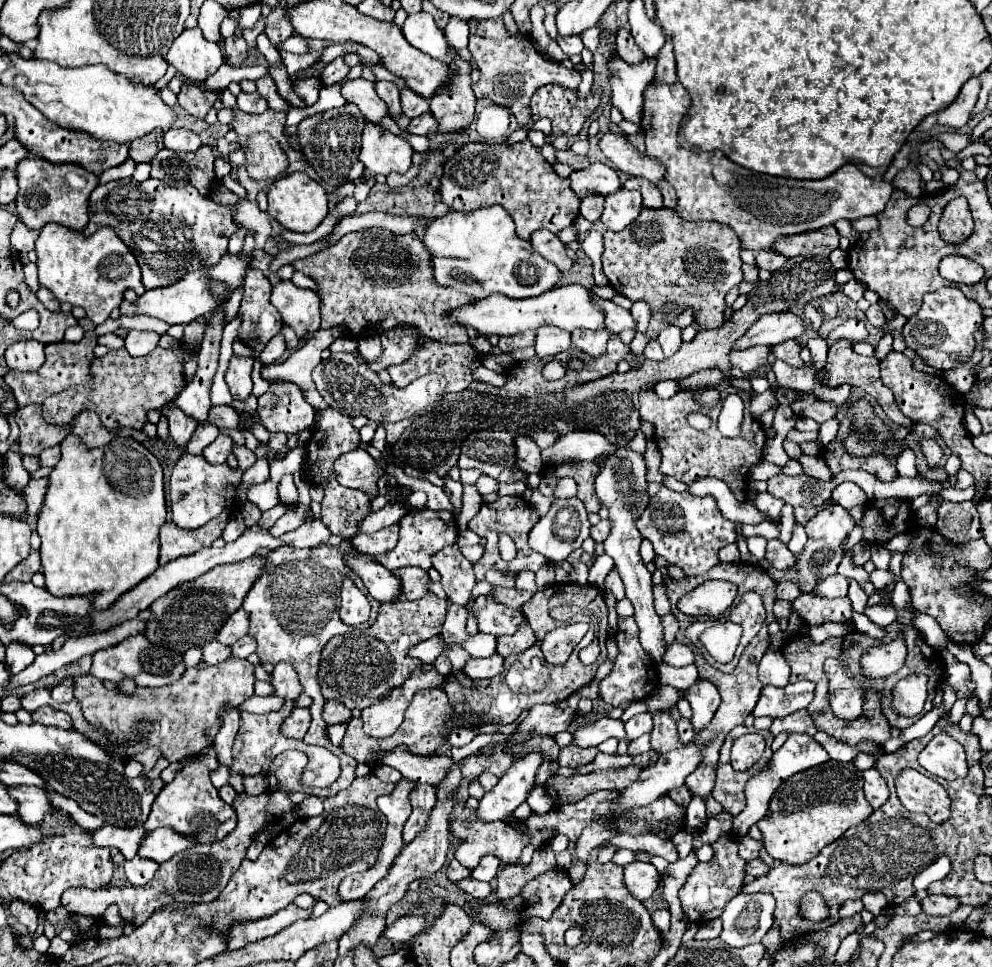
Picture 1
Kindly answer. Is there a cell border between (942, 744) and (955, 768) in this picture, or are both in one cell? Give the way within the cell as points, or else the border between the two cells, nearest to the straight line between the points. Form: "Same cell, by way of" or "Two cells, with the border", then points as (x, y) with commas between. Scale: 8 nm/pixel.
Same cell, by way of (946, 756)

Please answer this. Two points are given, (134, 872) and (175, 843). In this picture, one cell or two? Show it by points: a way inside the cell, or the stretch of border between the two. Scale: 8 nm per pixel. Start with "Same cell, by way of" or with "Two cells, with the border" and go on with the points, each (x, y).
Two cells, with the border (137, 855), (143, 858), (148, 858), (149, 860), (154, 860), (159, 864)

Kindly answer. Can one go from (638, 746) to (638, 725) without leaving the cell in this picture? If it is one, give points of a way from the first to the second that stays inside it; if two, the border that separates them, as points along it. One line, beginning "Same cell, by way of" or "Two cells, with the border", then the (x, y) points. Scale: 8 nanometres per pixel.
Two cells, with the border (630, 741), (635, 740), (643, 736), (644, 734), (651, 733)

